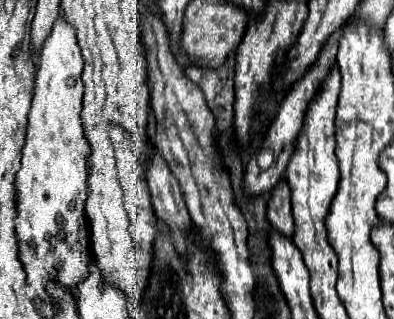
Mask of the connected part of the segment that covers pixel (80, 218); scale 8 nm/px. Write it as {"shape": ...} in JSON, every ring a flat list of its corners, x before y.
{"shape":[[60,16,40,50,26,146,22,148,22,168,16,174,16,234,20,240,20,260,28,274,26,282,36,290,40,300,46,300,44,282,48,278,54,278,66,290,74,292,76,284,88,274,90,224,84,202,88,196,86,158,90,146,80,122,84,90,80,78,84,68,82,62,76,30]]}

